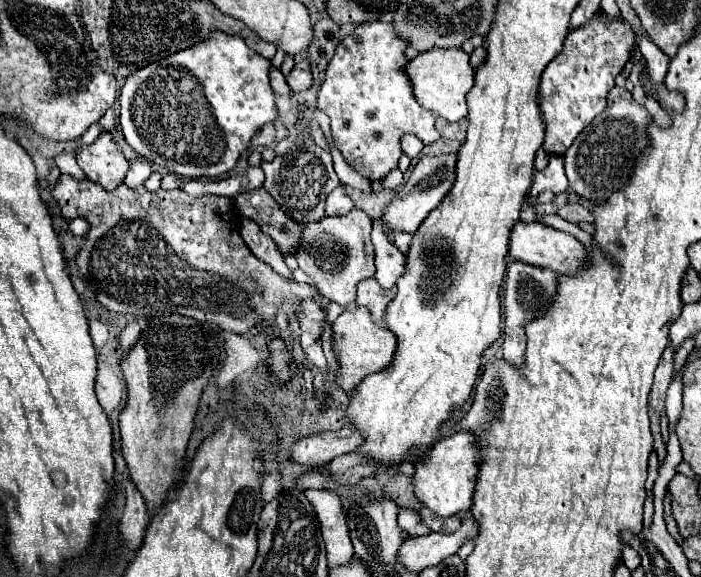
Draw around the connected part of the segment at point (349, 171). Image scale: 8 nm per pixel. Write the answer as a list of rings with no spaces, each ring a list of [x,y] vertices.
[[[335,147],[330,148],[333,158],[333,167],[343,185],[350,186],[354,189],[359,189],[364,192],[371,191],[371,182],[364,177],[361,177],[355,169],[353,169]]]

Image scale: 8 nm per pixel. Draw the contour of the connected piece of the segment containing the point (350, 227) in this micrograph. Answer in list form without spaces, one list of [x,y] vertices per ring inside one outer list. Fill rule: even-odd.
[[[353,209],[349,211],[349,215],[341,217],[325,217],[305,227],[303,241],[295,257],[299,267],[309,277],[313,277],[313,281],[317,283],[317,291],[325,299],[335,301],[341,307],[347,307],[349,303],[353,305],[357,283],[375,275],[375,251],[369,233],[371,217],[361,209]]]

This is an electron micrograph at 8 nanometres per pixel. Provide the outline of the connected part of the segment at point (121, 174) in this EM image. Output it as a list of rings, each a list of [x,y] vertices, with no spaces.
[[[101,133],[95,143],[81,145],[75,157],[85,175],[107,191],[113,191],[125,179],[129,169],[129,163],[119,151],[111,133]]]

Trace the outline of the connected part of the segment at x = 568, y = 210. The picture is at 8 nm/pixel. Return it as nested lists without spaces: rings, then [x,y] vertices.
[[[565,203],[559,211],[557,211],[559,217],[563,217],[565,221],[571,221],[571,223],[593,223],[593,215],[589,209],[585,209],[583,205],[577,205],[577,203]]]

